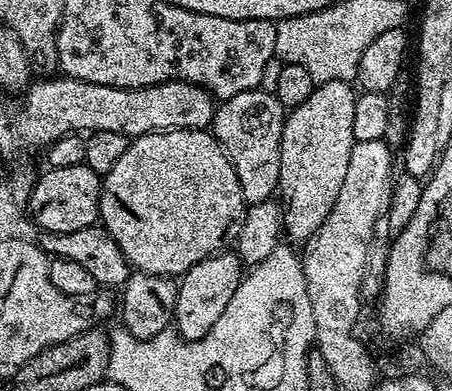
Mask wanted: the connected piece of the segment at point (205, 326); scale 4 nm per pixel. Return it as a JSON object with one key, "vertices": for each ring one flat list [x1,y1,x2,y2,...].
{"vertices":[[220,252,210,258,193,264,178,279,179,291,177,292,177,304,173,315,173,326,180,338,195,342,198,338,204,338,221,320,221,312,229,308,229,300,233,300,233,292,237,292,245,273,244,263,238,253]]}

